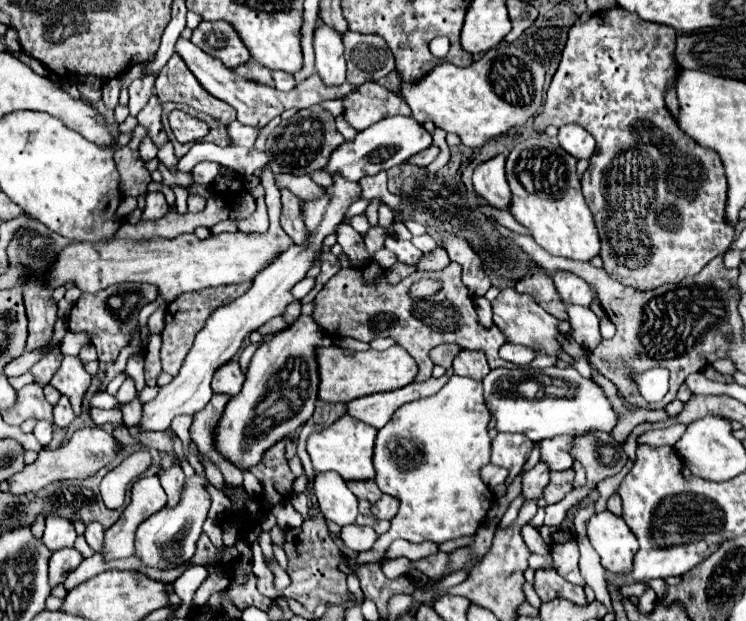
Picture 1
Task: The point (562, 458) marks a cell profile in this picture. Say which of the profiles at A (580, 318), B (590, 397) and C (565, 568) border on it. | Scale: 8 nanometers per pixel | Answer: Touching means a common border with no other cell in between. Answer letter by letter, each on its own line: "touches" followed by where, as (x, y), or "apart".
A: apart
B: touches (555, 435)
C: apart

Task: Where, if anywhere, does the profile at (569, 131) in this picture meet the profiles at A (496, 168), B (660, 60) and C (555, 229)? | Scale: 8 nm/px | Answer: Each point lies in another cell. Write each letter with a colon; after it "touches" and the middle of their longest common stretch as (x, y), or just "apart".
A: apart
B: touches (587, 131)
C: touches (564, 149)

